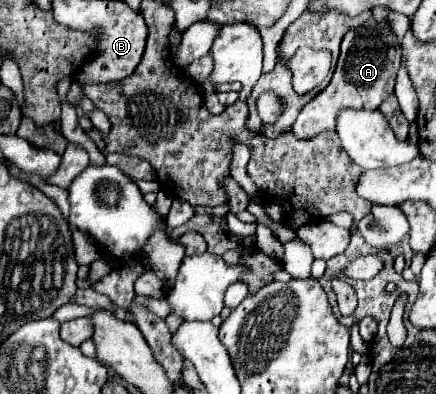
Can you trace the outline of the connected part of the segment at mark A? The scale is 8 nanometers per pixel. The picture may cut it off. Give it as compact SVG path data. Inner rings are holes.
M370 18L364 22L362 28L348 30L342 40L342 52L330 84L300 110L292 126L296 138L312 138L322 130L334 130L334 120L340 108L378 108L378 104L382 104L382 100L394 92L398 66L398 38L390 26Z

